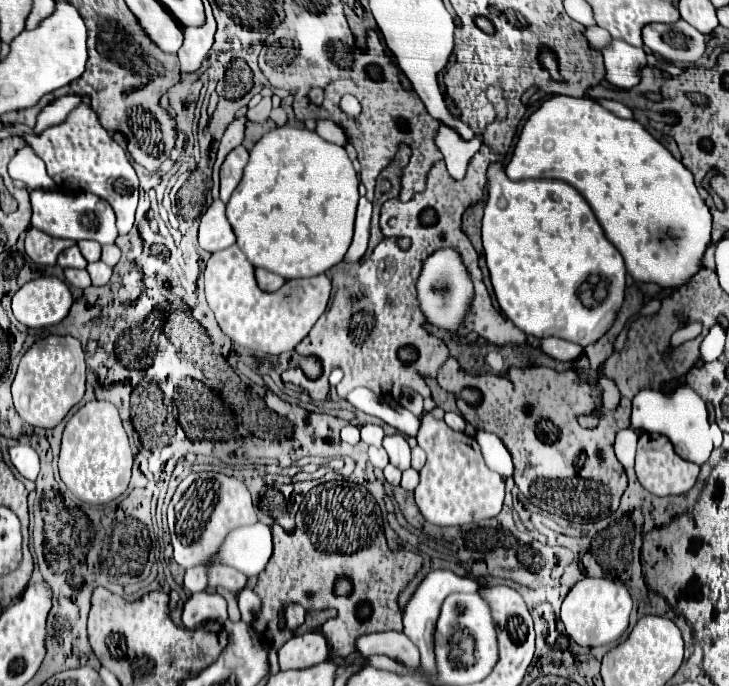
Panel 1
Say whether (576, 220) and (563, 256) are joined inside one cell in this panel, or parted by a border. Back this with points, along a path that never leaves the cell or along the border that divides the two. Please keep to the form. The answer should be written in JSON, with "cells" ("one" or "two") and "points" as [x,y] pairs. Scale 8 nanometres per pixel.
{"cells":"one","points":[[574,255]]}

